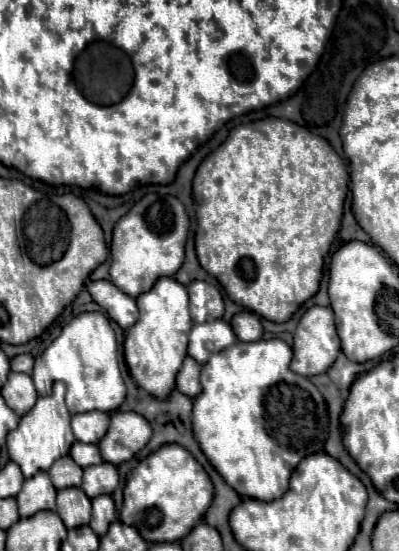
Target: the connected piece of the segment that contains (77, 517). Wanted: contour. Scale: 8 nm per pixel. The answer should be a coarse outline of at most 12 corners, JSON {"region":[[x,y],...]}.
{"region":[[79,487],[57,491],[67,529],[87,525],[91,499]]}

